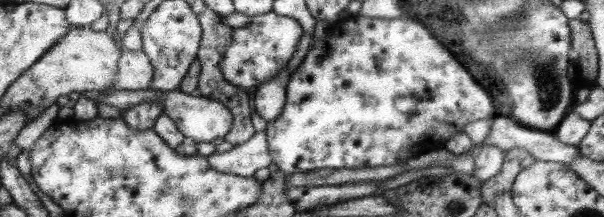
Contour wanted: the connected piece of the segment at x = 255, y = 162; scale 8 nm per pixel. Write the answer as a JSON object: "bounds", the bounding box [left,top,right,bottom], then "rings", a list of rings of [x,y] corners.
{"bounds":[205,131,271,177],"rings":[[[263,131],[254,133],[248,142],[233,146],[224,153],[212,152],[205,157],[210,168],[216,172],[253,177],[254,173],[271,163],[268,154],[267,139]]]}

